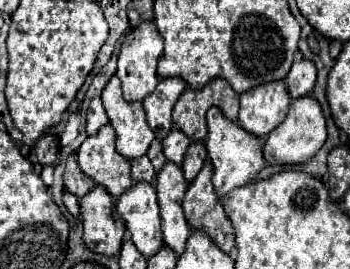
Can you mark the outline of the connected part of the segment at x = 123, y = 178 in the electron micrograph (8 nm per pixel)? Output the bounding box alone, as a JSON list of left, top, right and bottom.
[77,124,131,198]

